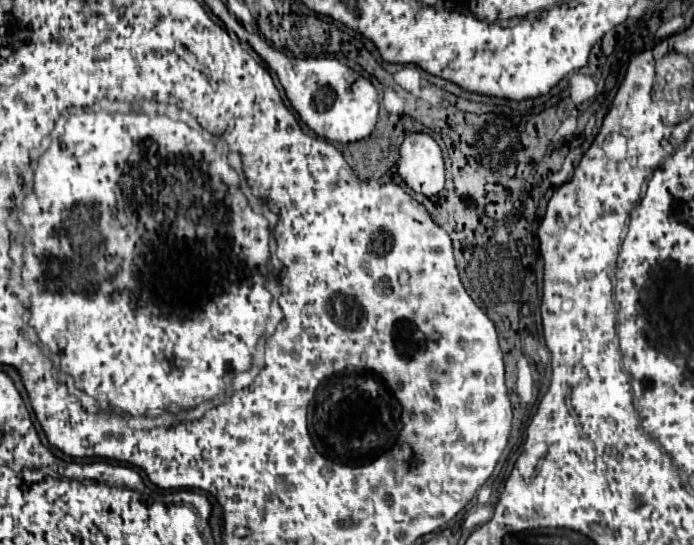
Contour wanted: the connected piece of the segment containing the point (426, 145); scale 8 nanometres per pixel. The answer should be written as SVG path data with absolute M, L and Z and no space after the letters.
M428 133L406 135L400 147L398 173L410 189L432 197L444 189L444 157L440 145Z

